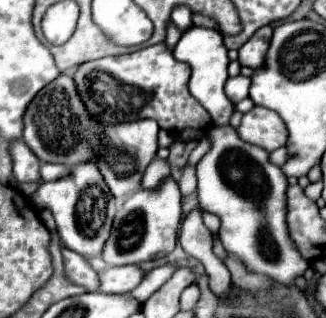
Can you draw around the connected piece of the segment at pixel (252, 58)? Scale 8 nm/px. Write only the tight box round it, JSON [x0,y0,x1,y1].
[238,25,272,69]

